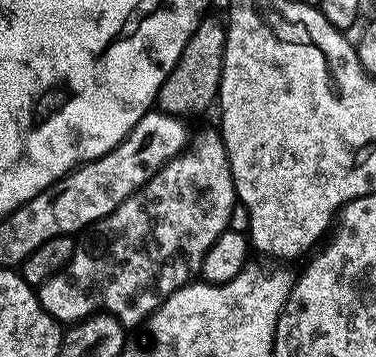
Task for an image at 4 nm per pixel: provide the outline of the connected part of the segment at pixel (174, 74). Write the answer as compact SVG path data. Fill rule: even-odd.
M202 17L191 40L187 40L187 48L183 48L183 56L179 56L179 64L171 68L167 80L163 80L157 93L156 105L164 113L182 120L189 120L192 114L203 113L212 102L214 105L218 101L221 93L226 23L222 19L220 22L217 18L209 17Z

